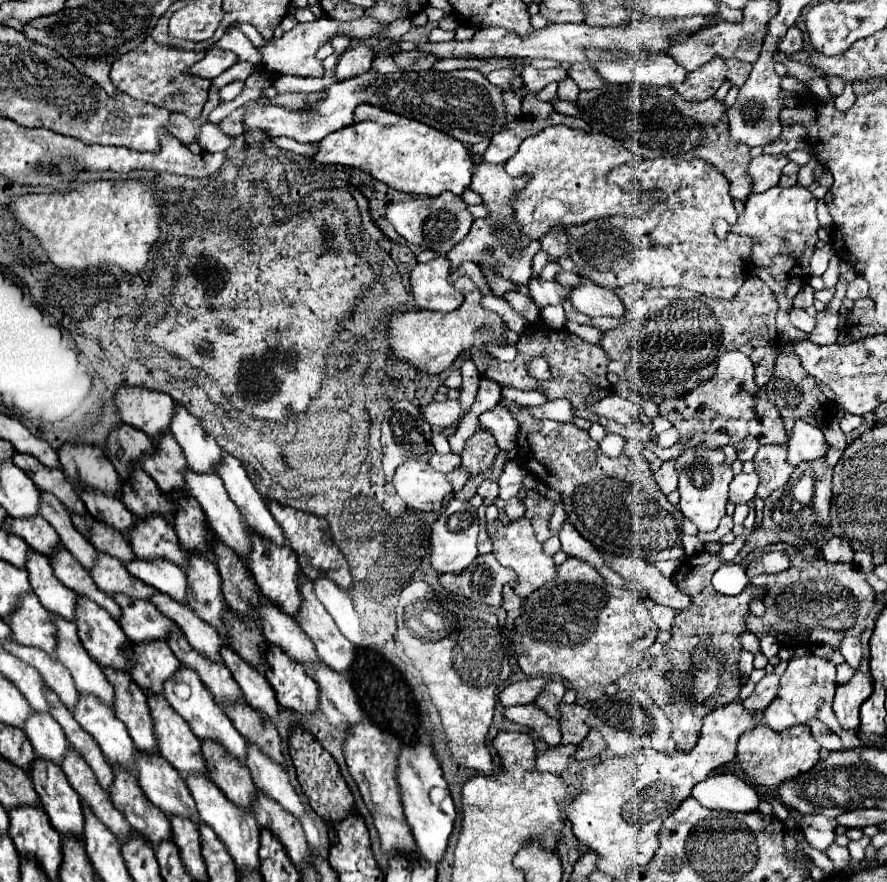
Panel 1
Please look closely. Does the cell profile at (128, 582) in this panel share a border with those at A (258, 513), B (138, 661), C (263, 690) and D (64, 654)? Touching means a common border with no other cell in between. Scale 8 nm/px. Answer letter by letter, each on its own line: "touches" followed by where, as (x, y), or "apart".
A: apart
B: apart
C: apart
D: apart

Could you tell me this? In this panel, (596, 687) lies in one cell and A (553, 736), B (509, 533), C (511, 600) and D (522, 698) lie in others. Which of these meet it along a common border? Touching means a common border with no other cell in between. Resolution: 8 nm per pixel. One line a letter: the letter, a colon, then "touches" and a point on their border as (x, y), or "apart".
A: apart
B: touches (543, 584)
C: touches (518, 615)
D: touches (538, 675)

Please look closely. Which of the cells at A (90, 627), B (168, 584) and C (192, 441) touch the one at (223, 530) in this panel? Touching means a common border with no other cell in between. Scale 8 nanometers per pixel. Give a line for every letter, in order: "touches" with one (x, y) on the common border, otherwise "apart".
A: apart
B: apart
C: touches (199, 472)

